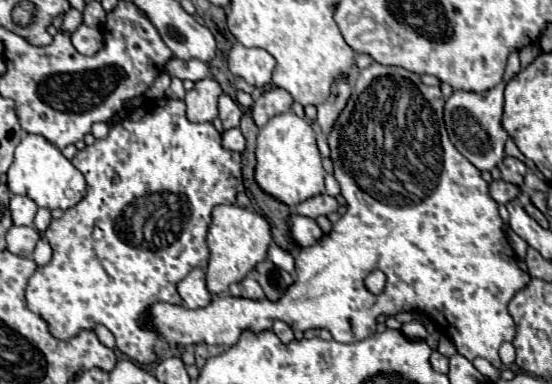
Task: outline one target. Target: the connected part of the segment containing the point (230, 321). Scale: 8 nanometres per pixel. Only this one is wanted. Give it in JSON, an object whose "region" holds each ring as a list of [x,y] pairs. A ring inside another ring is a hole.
{"region":[[[371,63],[367,69],[363,69],[359,73],[359,77],[355,79],[355,85],[353,85],[353,93],[347,101],[347,107],[341,111],[341,115],[337,117],[335,125],[331,127],[329,135],[327,135],[327,143],[331,147],[331,161],[335,165],[335,179],[339,181],[339,187],[341,187],[341,195],[345,197],[349,209],[347,213],[337,221],[333,223],[331,231],[327,235],[321,237],[319,241],[319,247],[305,247],[299,251],[299,255],[295,257],[295,271],[297,271],[297,277],[295,277],[295,283],[283,293],[283,297],[279,301],[269,301],[269,299],[243,299],[243,297],[233,297],[233,295],[227,295],[227,297],[213,297],[211,303],[203,309],[189,309],[189,307],[183,307],[183,305],[171,305],[171,303],[153,303],[149,307],[149,313],[147,313],[147,327],[153,329],[163,341],[167,341],[171,347],[173,345],[199,345],[199,343],[207,343],[207,345],[225,345],[225,347],[231,347],[237,343],[239,335],[243,329],[251,329],[251,331],[265,331],[265,329],[271,329],[273,321],[279,319],[279,321],[285,321],[287,325],[291,325],[291,329],[299,329],[299,331],[307,331],[307,329],[329,329],[329,333],[333,335],[335,341],[339,343],[353,343],[353,341],[361,341],[361,339],[367,339],[375,333],[375,327],[377,327],[377,317],[379,315],[385,315],[385,317],[395,317],[397,313],[401,311],[421,311],[423,315],[427,315],[433,323],[437,323],[439,331],[447,337],[453,339],[457,351],[467,357],[469,361],[475,359],[475,357],[483,357],[487,359],[493,367],[501,367],[501,359],[499,359],[499,347],[501,343],[505,341],[513,341],[515,337],[515,323],[511,319],[511,315],[507,313],[507,303],[511,301],[511,297],[523,289],[531,277],[527,271],[523,271],[519,265],[517,265],[517,259],[515,259],[515,251],[513,247],[507,243],[505,239],[505,233],[503,233],[503,221],[499,217],[499,211],[497,211],[497,203],[489,197],[489,185],[481,179],[481,171],[475,169],[475,165],[471,165],[469,161],[463,161],[463,157],[459,157],[459,151],[451,145],[449,137],[447,137],[447,129],[443,125],[443,95],[441,95],[441,89],[439,87],[427,87],[421,83],[419,75],[407,71],[407,69],[399,69],[399,67],[387,67],[387,65],[379,65],[379,63]],[[373,269],[381,269],[385,275],[387,275],[387,285],[383,289],[381,295],[373,295],[367,287],[365,287],[365,277],[373,271]]]}

